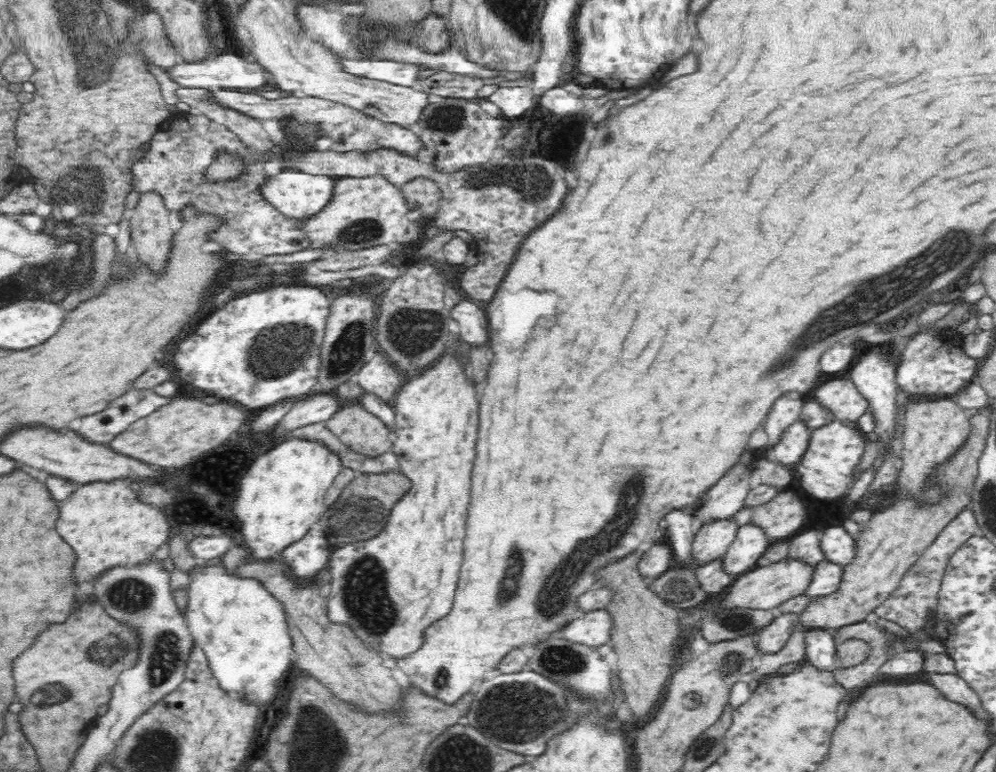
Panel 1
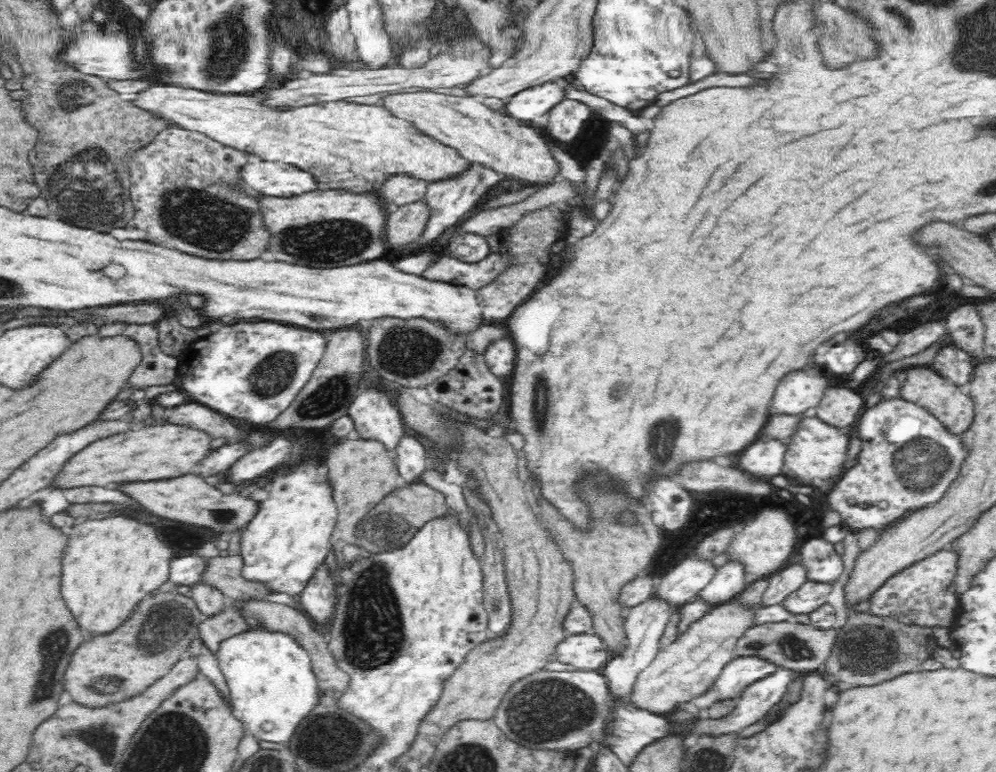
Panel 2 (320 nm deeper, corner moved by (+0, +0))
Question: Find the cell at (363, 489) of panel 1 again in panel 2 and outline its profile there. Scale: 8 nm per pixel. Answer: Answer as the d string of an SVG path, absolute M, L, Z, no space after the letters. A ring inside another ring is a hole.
M422 482L402 484L401 488L392 491L376 503L365 517L358 519L358 524L352 529L360 546L366 550L393 549L393 546L401 545L401 542L409 541L414 529L423 526L426 521L436 517L442 517L450 510L446 502L446 496L439 490Z

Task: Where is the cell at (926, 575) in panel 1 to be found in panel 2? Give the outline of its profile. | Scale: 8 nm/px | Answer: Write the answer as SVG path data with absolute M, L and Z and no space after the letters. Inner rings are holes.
M947 548L939 550L888 578L869 598L870 612L893 616L908 625L951 628L956 619L959 598L950 590L956 576L958 555Z

